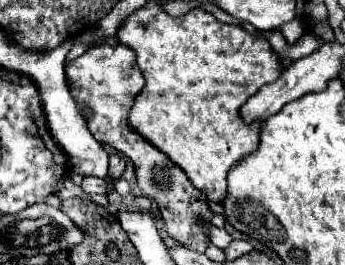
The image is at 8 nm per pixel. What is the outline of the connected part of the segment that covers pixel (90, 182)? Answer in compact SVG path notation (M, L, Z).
M90 176L90 178L84 178L84 180L82 180L80 188L82 188L86 194L104 194L104 192L106 192L106 182L100 180L100 178Z

